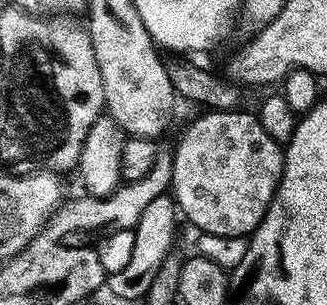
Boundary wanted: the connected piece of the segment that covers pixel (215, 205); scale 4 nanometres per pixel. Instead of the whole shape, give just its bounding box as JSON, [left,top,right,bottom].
[169,108,284,239]

